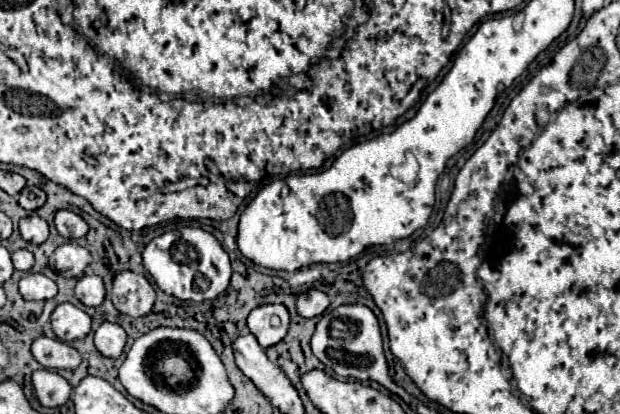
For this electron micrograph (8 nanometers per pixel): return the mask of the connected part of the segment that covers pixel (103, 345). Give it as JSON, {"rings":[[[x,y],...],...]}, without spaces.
{"rings":[[[102,322],[94,332],[94,344],[106,358],[118,358],[126,346],[126,332],[120,324]]]}

